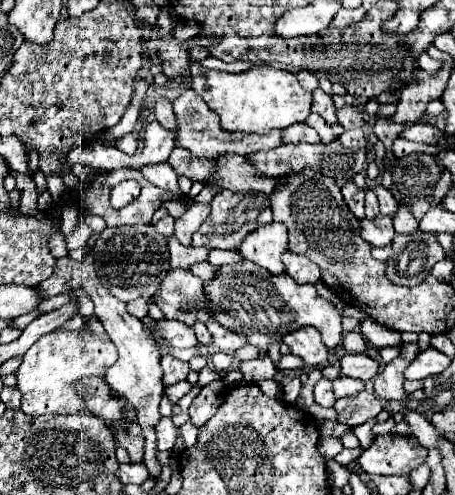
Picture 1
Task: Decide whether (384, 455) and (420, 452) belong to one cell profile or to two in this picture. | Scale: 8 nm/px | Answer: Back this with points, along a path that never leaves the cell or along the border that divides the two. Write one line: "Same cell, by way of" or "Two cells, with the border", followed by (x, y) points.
Same cell, by way of (401, 452)

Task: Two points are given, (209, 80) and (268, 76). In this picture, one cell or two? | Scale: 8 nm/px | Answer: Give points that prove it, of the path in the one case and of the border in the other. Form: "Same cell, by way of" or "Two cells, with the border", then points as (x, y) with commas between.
Same cell, by way of (239, 90)

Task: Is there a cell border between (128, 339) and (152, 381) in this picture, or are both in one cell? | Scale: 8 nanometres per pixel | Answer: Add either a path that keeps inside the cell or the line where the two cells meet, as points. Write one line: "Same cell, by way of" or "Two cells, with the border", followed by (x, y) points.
Same cell, by way of (141, 361)

